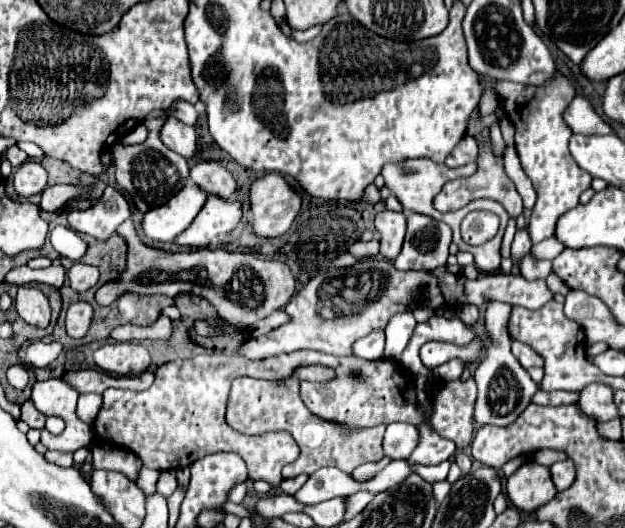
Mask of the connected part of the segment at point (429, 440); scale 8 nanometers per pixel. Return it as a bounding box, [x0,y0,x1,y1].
[409,422,455,466]

